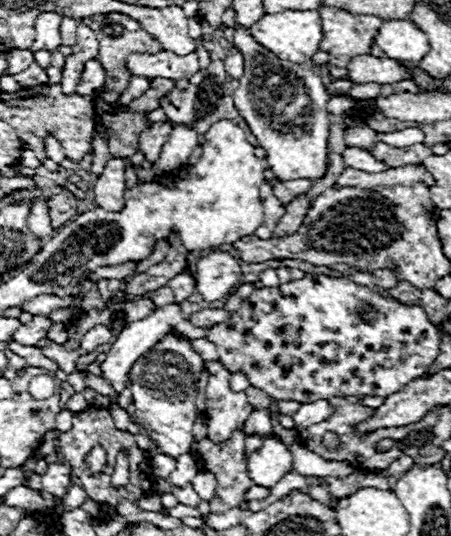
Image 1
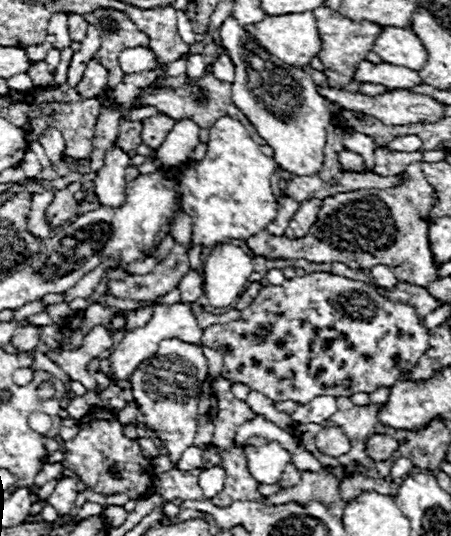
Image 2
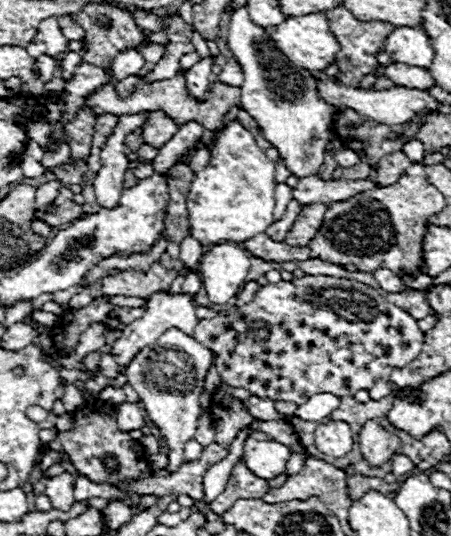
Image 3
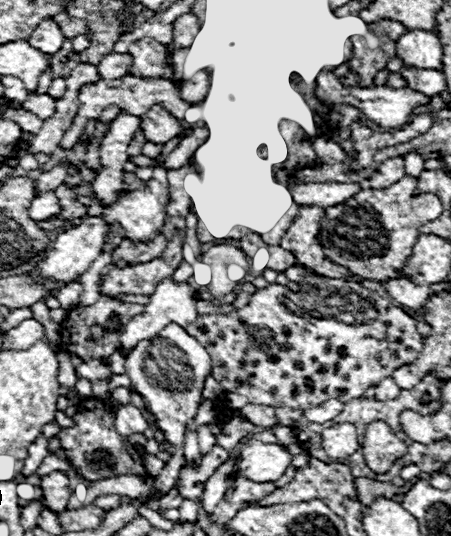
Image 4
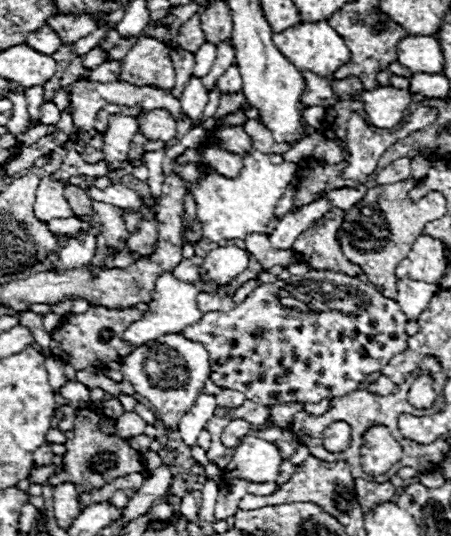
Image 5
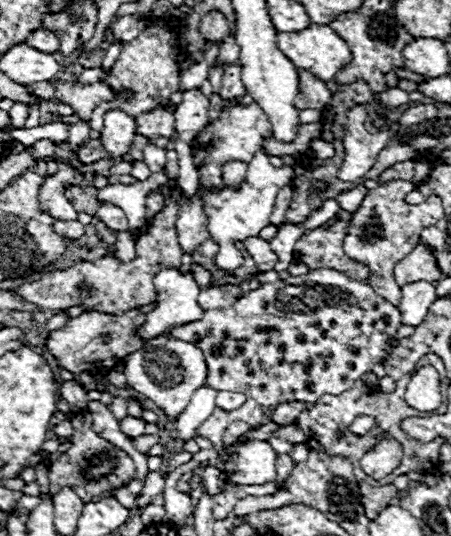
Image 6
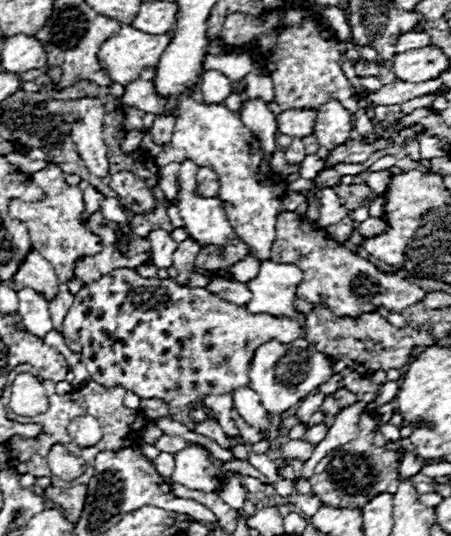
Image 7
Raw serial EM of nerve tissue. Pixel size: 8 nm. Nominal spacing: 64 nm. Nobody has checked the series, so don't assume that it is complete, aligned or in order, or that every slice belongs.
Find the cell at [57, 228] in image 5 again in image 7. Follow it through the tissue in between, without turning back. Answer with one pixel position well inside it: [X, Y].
[372, 226]

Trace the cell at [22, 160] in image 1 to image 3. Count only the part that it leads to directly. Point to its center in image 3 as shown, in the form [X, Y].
[30, 167]

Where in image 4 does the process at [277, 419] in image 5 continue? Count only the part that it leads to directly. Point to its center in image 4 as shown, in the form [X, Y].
[287, 416]

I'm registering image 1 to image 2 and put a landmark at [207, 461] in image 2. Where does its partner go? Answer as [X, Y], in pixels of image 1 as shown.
[203, 466]

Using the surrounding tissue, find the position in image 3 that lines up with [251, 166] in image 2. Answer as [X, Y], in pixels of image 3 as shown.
[252, 169]

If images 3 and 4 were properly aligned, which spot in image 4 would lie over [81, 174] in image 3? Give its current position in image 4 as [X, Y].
[78, 172]

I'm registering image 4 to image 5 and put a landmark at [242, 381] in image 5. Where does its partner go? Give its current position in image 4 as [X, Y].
[244, 385]

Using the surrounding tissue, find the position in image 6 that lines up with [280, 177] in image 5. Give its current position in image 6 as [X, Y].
[280, 177]

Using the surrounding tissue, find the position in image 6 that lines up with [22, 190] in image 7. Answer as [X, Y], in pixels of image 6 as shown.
[423, 197]

